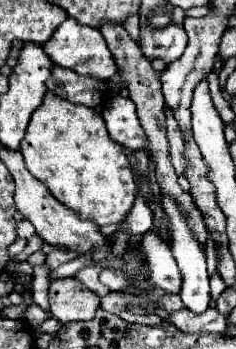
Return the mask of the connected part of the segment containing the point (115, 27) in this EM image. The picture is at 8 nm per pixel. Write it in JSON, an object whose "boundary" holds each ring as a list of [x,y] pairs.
{"boundary":[[[101,23],[99,31],[103,33],[105,41],[107,41],[107,47],[109,51],[113,53],[115,57],[115,63],[117,67],[123,71],[123,79],[127,83],[127,89],[129,89],[129,97],[133,99],[133,103],[137,105],[137,115],[141,119],[141,125],[145,129],[145,135],[149,139],[149,151],[151,155],[155,157],[155,169],[157,169],[157,181],[161,185],[161,191],[173,195],[183,207],[185,211],[191,215],[191,229],[195,233],[195,237],[199,239],[199,243],[207,243],[207,231],[205,231],[205,225],[203,225],[203,219],[197,211],[197,207],[193,205],[193,199],[189,193],[185,193],[179,183],[177,183],[177,175],[175,175],[175,169],[171,167],[169,159],[167,159],[167,153],[169,153],[169,143],[167,143],[167,137],[165,137],[165,113],[163,113],[163,95],[161,95],[161,81],[157,79],[159,75],[153,71],[151,67],[151,61],[141,53],[139,45],[129,37],[129,33],[125,31],[125,27],[121,23]]]}

